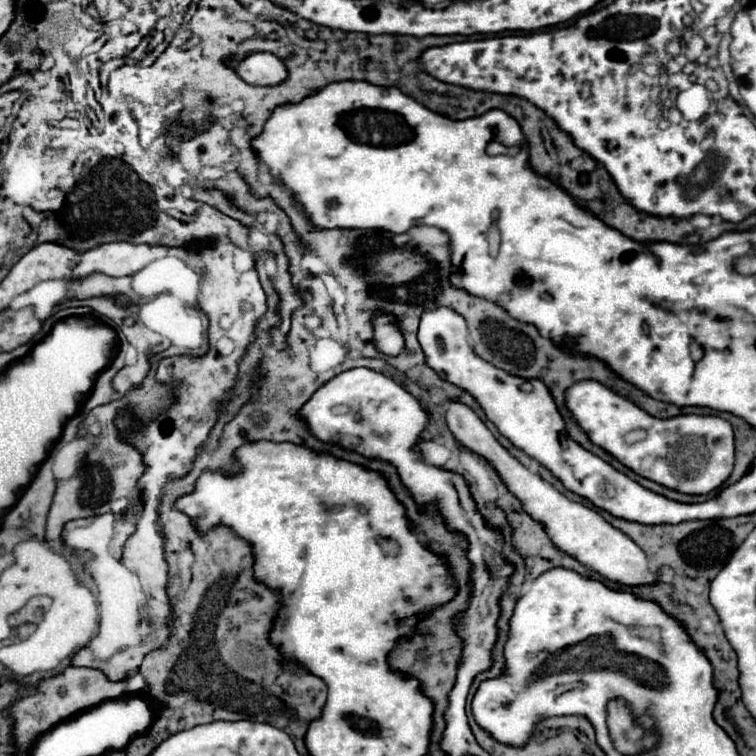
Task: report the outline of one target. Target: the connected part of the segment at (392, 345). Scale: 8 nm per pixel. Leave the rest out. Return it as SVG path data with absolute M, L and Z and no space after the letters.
M391 314L375 316L373 326L375 326L375 346L379 352L389 354L389 356L397 356L403 352L405 348L403 334L399 330L397 320Z

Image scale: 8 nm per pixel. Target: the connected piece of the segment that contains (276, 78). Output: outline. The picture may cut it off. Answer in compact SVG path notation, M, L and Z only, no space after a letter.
M253 52L241 60L225 58L225 66L233 68L247 84L253 86L275 86L287 78L285 64L269 52Z

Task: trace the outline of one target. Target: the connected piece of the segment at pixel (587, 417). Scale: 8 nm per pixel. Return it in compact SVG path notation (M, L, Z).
M581 380L567 388L565 406L595 446L601 446L635 474L671 490L683 494L709 494L719 488L733 470L733 428L719 416L685 414L661 420L649 416L643 408L597 380Z

